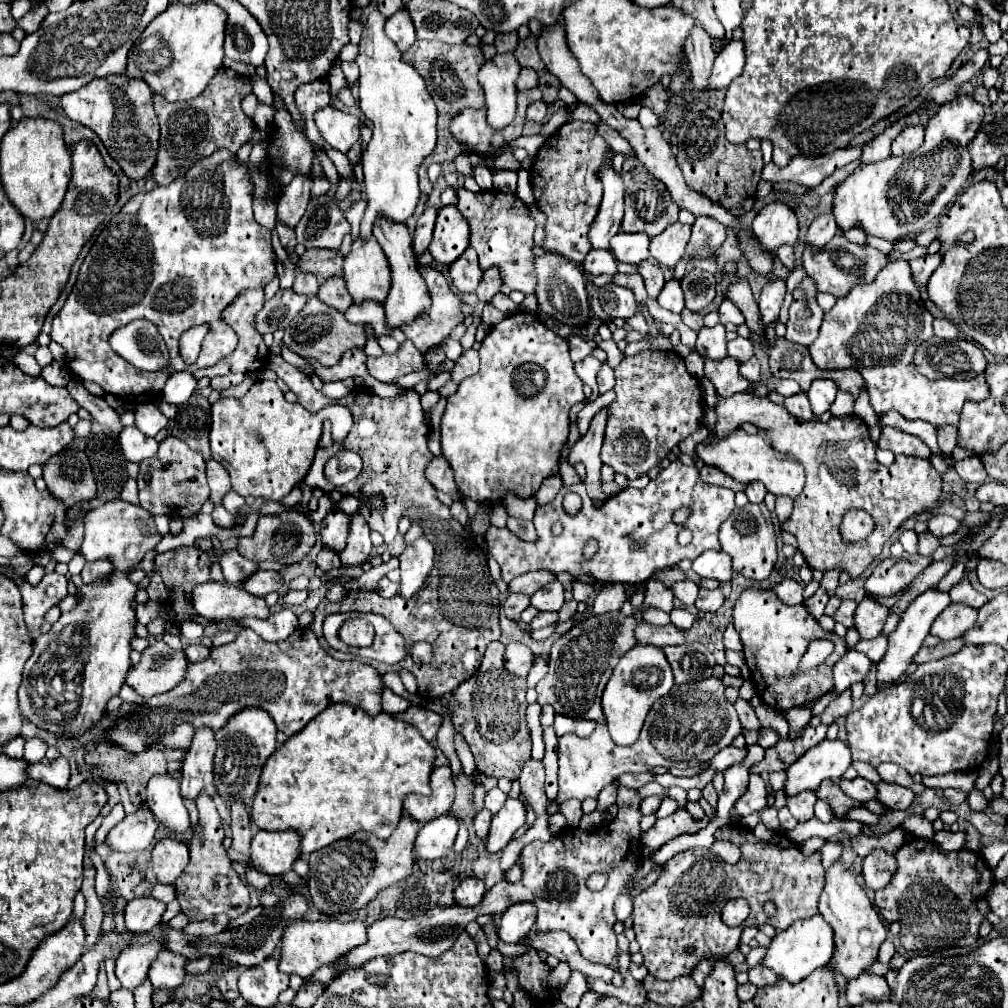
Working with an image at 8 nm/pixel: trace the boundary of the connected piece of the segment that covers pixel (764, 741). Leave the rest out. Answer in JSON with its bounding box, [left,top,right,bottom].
[758,728,778,748]

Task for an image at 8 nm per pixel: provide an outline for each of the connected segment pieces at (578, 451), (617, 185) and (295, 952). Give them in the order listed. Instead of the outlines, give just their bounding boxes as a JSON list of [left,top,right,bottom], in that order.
[[568,408,608,502],[588,160,624,248],[280,920,366,978]]

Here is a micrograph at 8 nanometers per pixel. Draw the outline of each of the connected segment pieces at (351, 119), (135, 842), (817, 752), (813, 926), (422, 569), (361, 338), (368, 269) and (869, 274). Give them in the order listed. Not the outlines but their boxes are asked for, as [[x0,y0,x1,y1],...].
[[314,106,360,154],[106,804,158,852],[786,740,852,796],[762,914,834,982],[400,536,434,598],[284,296,370,368],[344,238,392,304],[802,236,890,298]]

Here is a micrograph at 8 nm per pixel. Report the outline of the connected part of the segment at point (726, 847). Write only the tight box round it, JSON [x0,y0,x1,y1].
[712,842,740,864]

